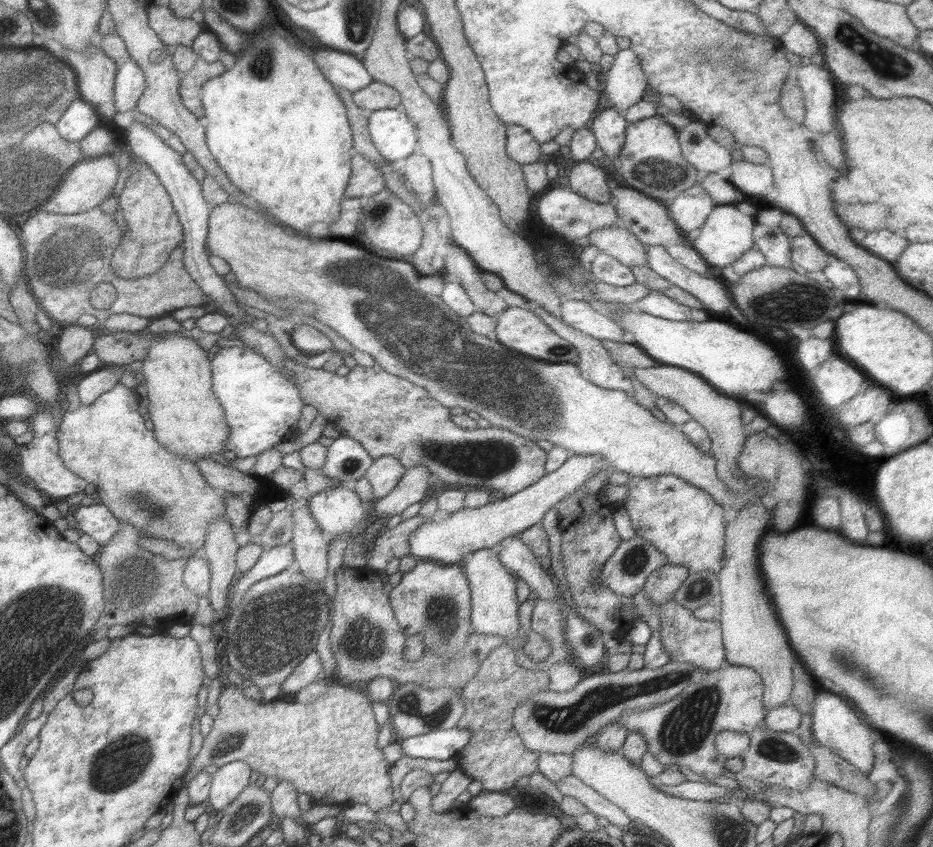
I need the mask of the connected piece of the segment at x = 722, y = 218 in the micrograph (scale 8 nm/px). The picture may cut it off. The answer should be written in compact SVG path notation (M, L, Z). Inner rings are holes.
M727 204L727 206L715 206L711 214L705 218L705 222L699 228L697 238L691 242L691 246L703 256L703 260L709 266L725 268L727 264L735 264L741 254L747 250L755 248L753 246L753 226L755 226L755 216L745 216L737 210L737 206Z

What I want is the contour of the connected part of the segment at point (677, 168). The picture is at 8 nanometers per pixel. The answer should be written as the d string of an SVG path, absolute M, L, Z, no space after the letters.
M637 102L625 110L627 134L625 144L621 146L619 154L611 158L611 166L617 172L617 180L621 178L627 188L643 192L651 200L669 204L681 192L695 186L697 168L693 168L681 154L677 142L677 130L663 122L663 116L657 116L657 108L651 102Z

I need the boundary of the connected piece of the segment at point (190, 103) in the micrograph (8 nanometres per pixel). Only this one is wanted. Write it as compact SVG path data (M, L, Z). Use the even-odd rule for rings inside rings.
M199 58L195 62L195 66L191 68L191 72L181 74L181 84L179 84L179 96L181 96L181 104L193 112L201 122L205 120L205 108L201 102L201 86L207 80L213 80L217 76L223 76L227 70L223 68L223 64L219 60L215 60L213 64L207 64L203 58Z

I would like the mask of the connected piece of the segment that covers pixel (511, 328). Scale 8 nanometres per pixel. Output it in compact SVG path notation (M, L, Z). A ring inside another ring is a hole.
M505 308L499 316L497 316L497 326L495 326L495 334L497 334L497 342L501 342L503 346L507 346L509 350L517 350L521 354L527 354L531 358L537 360L547 360L549 364L575 364L579 366L579 356L577 350L573 348L573 344L569 344L567 340L559 338L555 332L549 330L549 326L545 326L541 322L539 316L531 314L525 308Z

